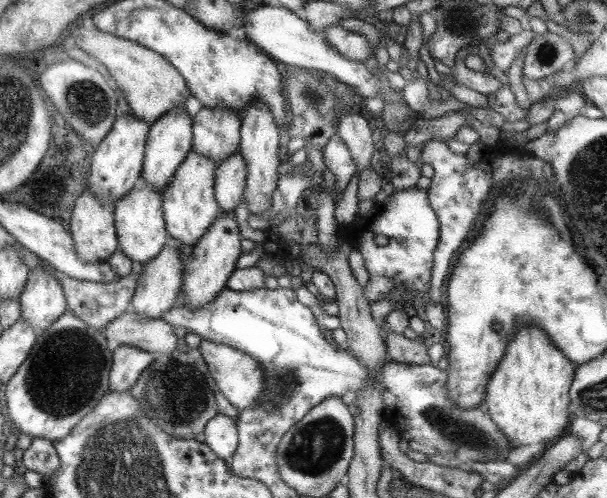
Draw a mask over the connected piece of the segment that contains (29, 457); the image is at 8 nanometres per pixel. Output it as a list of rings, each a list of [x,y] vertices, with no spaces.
[[[35,437],[27,449],[23,450],[21,463],[29,471],[35,471],[43,477],[51,477],[53,469],[59,467],[59,456],[50,441]]]

